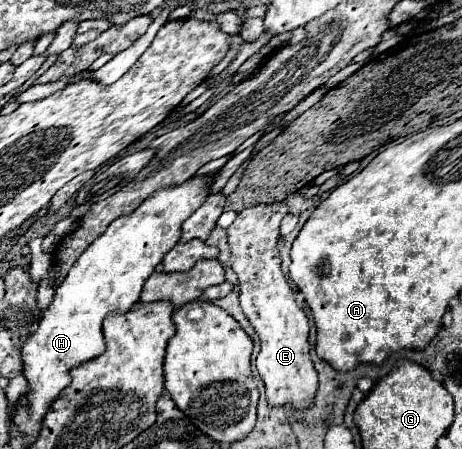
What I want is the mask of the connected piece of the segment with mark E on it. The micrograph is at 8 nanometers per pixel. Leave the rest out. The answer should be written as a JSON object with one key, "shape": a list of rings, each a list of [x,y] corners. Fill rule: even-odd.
{"shape":[[[269,203],[269,205],[257,205],[241,211],[233,225],[227,227],[229,233],[229,247],[231,247],[231,261],[229,265],[239,277],[239,293],[241,293],[241,307],[251,325],[255,327],[259,339],[261,339],[261,351],[257,355],[257,371],[265,383],[265,397],[269,407],[285,407],[289,405],[295,411],[305,411],[313,405],[313,395],[317,391],[317,371],[313,367],[313,361],[309,357],[309,319],[305,317],[305,311],[295,303],[293,291],[281,271],[281,257],[277,249],[277,237],[279,237],[279,225],[281,219],[289,213],[289,207],[285,203]]]}

